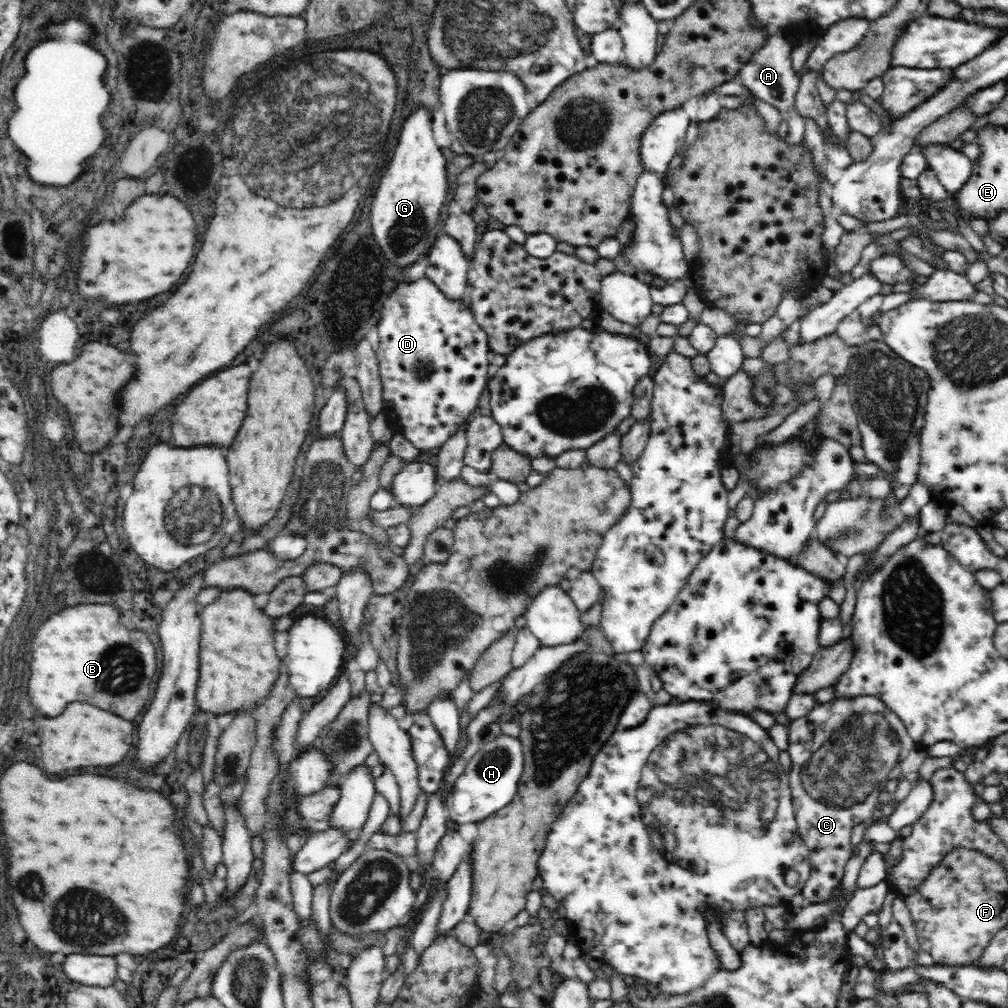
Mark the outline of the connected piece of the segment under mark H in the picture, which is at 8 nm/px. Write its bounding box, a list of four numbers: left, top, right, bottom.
[446,734,524,826]

